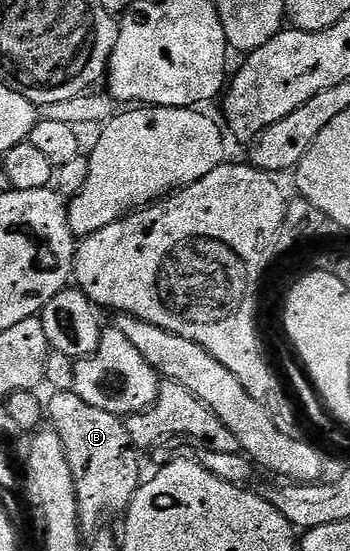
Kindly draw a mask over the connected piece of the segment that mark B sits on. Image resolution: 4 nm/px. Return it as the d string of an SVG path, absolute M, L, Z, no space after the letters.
M73 391L52 392L49 397L46 416L52 419L50 427L62 438L66 462L70 462L70 474L74 474L80 527L92 534L105 527L107 516L119 517L127 513L128 503L142 483L138 452L128 433L128 425L121 417L98 410L98 406L90 406L90 402L82 402Z

